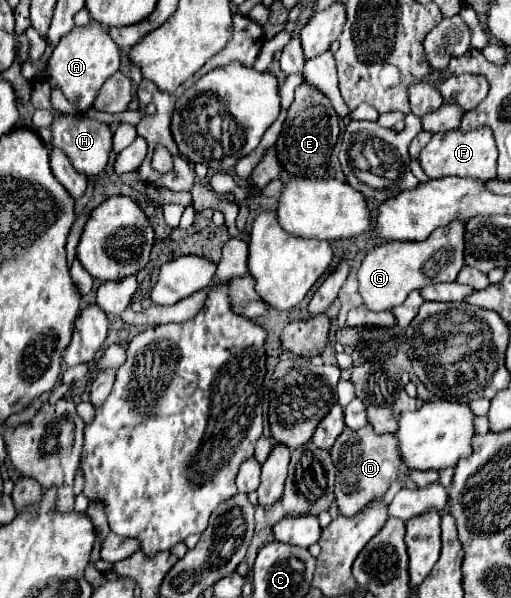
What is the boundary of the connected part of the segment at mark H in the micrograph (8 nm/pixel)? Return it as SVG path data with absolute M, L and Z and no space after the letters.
M61 116L51 124L53 130L53 146L61 148L73 168L85 176L95 176L105 170L111 154L111 130L107 124L97 122L97 120L85 120L85 118L75 118L75 116Z

